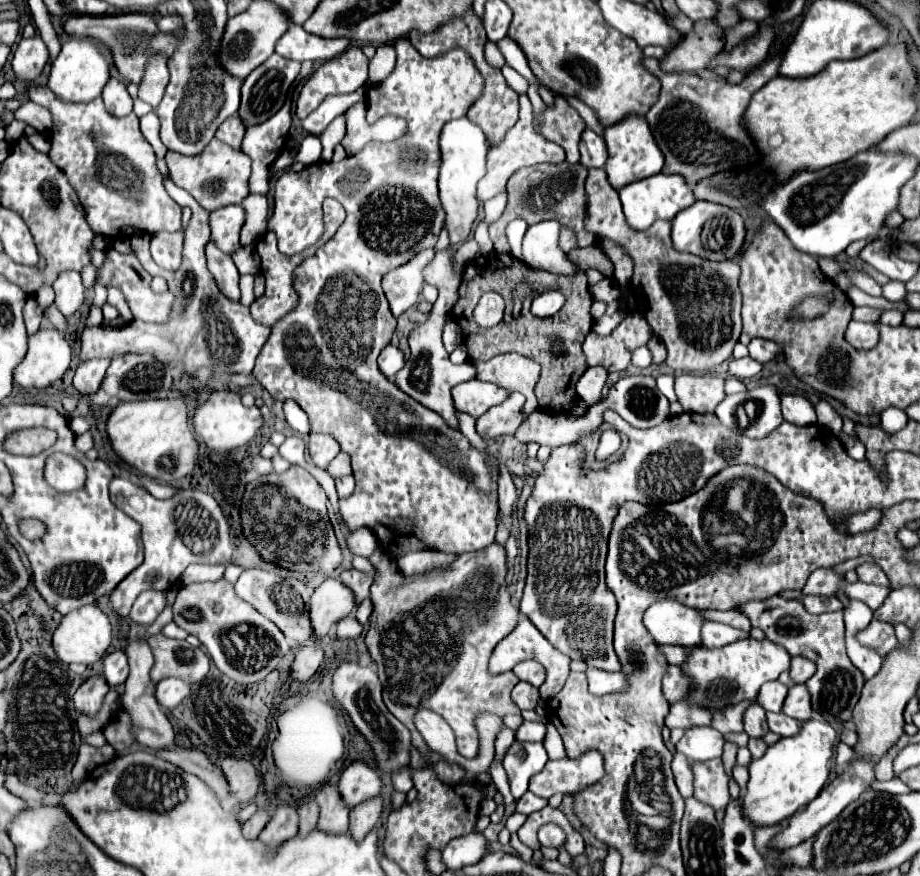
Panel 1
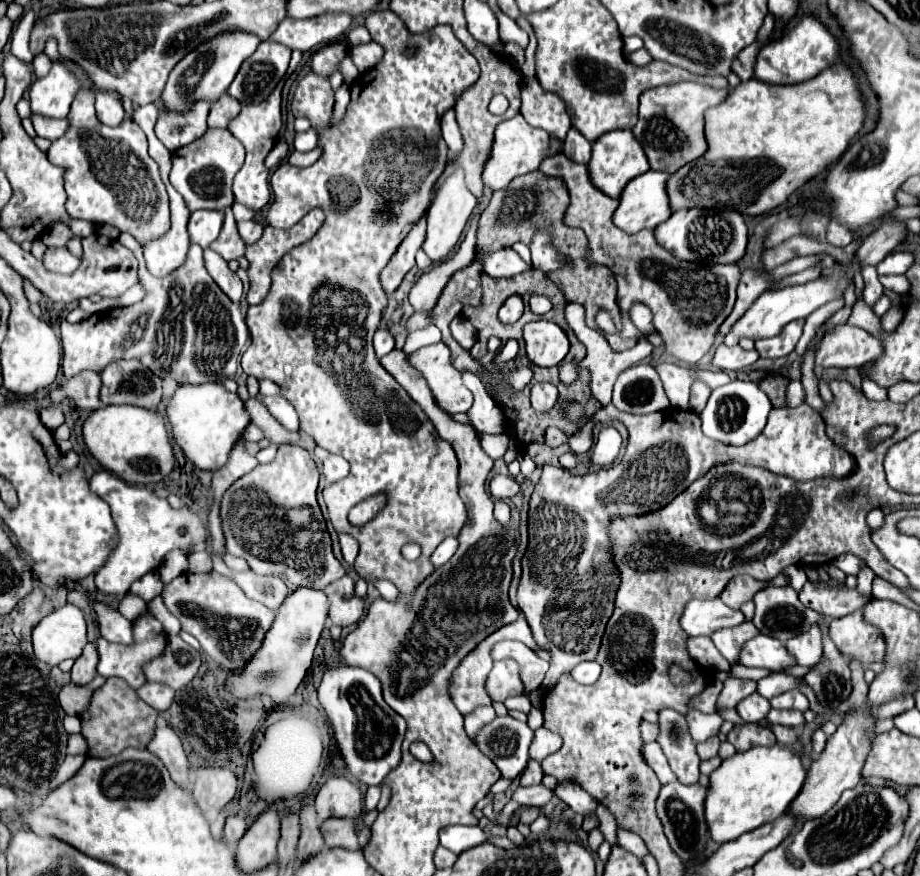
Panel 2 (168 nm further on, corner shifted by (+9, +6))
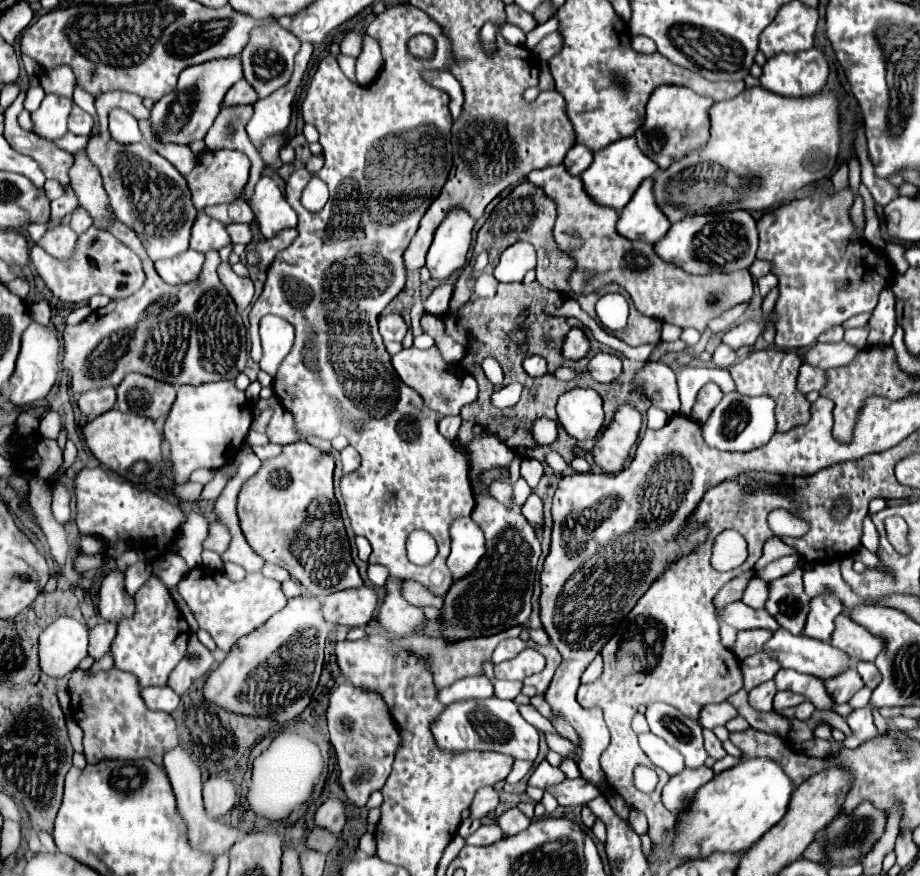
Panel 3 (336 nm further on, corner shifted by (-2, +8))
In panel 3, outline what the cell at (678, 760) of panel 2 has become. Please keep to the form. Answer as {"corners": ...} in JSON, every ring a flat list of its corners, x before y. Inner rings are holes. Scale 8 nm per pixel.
{"corners":[[650,704,646,708,646,720,650,724,650,732,664,738,670,746,674,746,686,760,686,766,698,768,708,758,702,740,702,728,688,716,680,714,670,704]]}

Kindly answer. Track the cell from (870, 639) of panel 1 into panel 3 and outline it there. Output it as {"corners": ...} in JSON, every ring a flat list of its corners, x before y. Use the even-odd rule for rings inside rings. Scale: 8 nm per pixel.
{"corners":[[840,614,834,622,834,632,832,632,832,646,844,650,852,660,868,660,874,662,874,658,882,652,882,640,844,614]]}

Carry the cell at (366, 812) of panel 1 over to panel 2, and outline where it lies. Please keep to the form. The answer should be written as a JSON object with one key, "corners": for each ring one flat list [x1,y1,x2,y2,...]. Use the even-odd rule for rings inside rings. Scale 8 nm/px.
{"corners":[[329,818,321,824,321,832,325,838,325,844,329,848,341,846,341,848,353,848,357,844,357,832,355,822,349,818]]}

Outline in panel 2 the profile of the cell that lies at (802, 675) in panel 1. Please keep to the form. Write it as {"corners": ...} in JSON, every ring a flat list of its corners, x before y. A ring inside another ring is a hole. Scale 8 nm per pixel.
{"corners":[[813,626,809,632,787,640,787,652,795,658,797,666,815,666,821,658,821,632]]}

